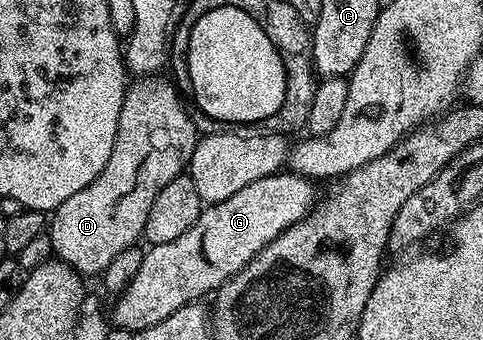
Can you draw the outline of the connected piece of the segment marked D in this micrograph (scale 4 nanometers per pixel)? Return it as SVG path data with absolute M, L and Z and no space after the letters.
M160 74L142 76L127 85L122 114L118 114L118 134L114 138L114 150L110 150L110 158L106 166L102 166L102 174L98 174L98 178L94 178L94 182L90 182L86 190L78 190L78 194L66 198L66 202L62 202L62 206L51 213L46 235L52 243L55 259L71 266L81 277L99 277L106 266L110 266L110 262L114 262L114 258L122 254L122 250L133 247L143 237L146 214L150 214L150 206L154 206L158 190L162 190L166 182L174 182L174 178L181 176L194 154L198 139L196 121L191 115L188 117L176 84L171 79L163 80L162 77Z

